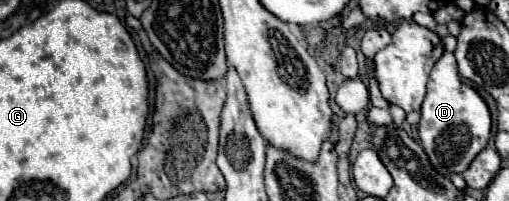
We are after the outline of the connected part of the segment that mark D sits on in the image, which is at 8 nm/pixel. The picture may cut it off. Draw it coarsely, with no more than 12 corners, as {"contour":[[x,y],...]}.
{"contour":[[436,62],[420,142],[432,166],[462,174],[492,136],[484,98]]}

